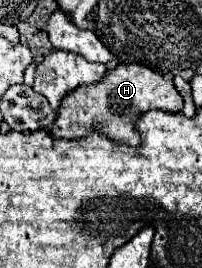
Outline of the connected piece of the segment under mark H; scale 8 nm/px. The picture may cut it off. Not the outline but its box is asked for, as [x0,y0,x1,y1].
[50,64,182,146]

